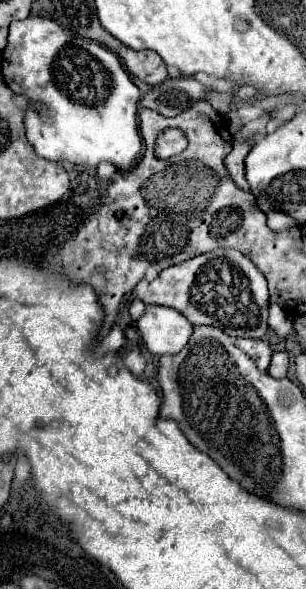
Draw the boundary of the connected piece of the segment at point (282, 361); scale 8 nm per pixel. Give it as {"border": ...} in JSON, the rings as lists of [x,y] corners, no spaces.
{"border":[[[273,352],[273,360],[269,366],[269,374],[275,378],[285,378],[289,368],[289,356],[287,352]]]}

